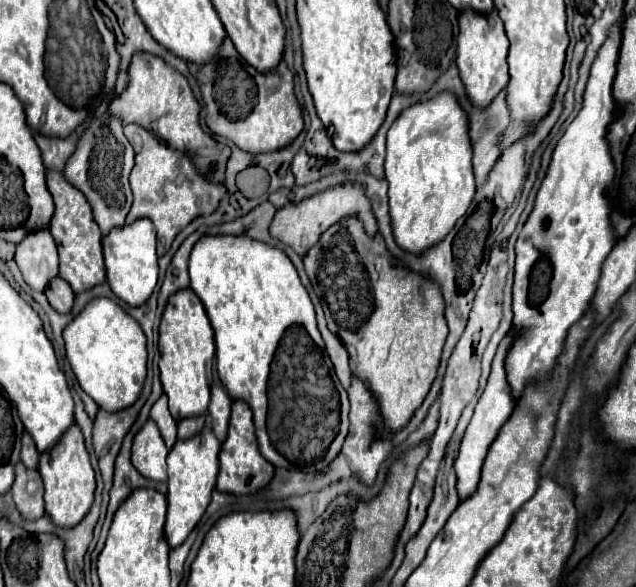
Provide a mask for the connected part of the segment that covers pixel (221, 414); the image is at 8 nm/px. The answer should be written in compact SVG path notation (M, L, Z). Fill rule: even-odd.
M213 383L211 385L211 401L209 401L209 417L213 423L213 431L219 437L219 441L223 441L223 437L227 437L227 421L231 415L231 397L227 395L227 391Z

